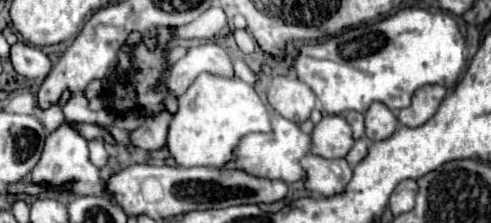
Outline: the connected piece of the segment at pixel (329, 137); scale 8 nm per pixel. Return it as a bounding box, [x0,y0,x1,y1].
[313,115,353,159]

